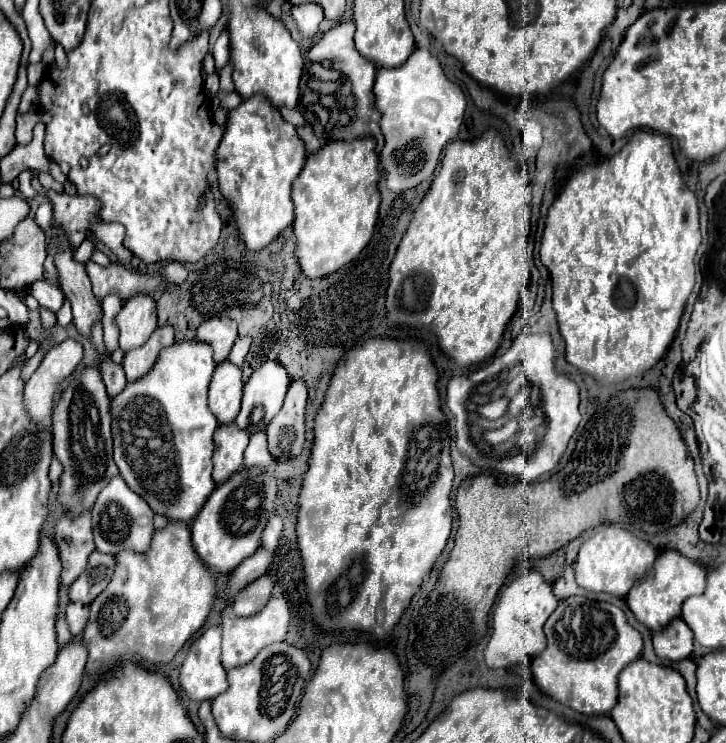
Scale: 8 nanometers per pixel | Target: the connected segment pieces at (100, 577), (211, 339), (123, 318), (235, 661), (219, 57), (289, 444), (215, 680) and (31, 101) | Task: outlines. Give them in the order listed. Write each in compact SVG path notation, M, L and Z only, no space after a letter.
M93 552L89 556L89 564L85 572L69 586L69 600L81 602L89 606L97 594L101 594L115 570L115 556L103 556L101 552Z
M209 318L197 328L197 340L213 346L213 360L221 364L237 338L237 322L231 318Z
M145 294L131 296L115 316L115 324L119 328L119 348L123 352L141 346L157 328L155 300Z
M271 598L267 606L249 618L237 618L237 616L223 616L223 664L225 668L237 668L247 662L251 662L263 648L275 642L283 642L285 634L289 630L289 606L283 598Z
M223 30L221 36L217 38L217 42L213 46L213 58L215 58L215 72L221 74L221 70L229 62L229 36L227 36L227 30Z
M293 380L285 396L283 408L267 424L267 446L275 460L291 460L305 446L305 406L307 388L303 380Z
M221 626L207 628L187 652L179 672L181 688L195 702L213 700L227 690L225 668L221 664Z
M27 86L21 104L19 104L19 112L29 112L37 108L37 88L35 86Z

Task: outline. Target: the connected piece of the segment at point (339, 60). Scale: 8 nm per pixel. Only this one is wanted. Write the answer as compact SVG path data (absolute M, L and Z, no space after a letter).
M353 22L337 24L335 28L325 32L321 36L321 40L309 50L307 62L311 66L307 66L307 62L305 62L305 68L303 68L303 78L309 78L309 76L315 78L317 76L319 80L323 80L319 76L319 66L313 64L313 62L327 62L331 68L335 68L339 74L343 74L349 80L349 90L351 90L351 96L353 96L353 104L341 104L341 102L331 104L333 100L337 100L333 96L331 96L331 100L325 100L325 104L323 102L319 104L321 96L319 98L301 96L299 98L299 110L303 112L307 124L313 128L315 136L321 138L323 142L329 142L329 140L349 140L349 130L355 130L355 134L357 134L357 130L363 130L361 136L363 134L373 134L375 136L375 140L377 140L377 154L379 154L383 144L385 144L385 138L383 138L381 128L379 128L379 122L381 122L383 114L375 108L375 96L373 96L373 84L375 84L375 72L377 70L375 70L373 62L369 62L367 58L363 58L357 52L353 36L355 36L355 24Z

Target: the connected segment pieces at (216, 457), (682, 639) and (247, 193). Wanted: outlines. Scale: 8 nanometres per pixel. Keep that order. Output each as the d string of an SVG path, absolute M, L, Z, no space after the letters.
M225 424L215 430L215 452L213 452L213 480L225 482L233 472L243 466L243 452L247 448L249 434L237 428L237 424Z
M675 618L661 632L653 634L653 646L663 660L689 658L693 652L693 632L681 618Z
M255 94L247 100L243 100L233 112L229 112L227 126L221 138L221 144L217 148L217 176L219 176L219 188L221 194L231 202L235 216L237 216L237 228L241 234L241 240L249 250L261 250L271 240L275 240L291 222L293 222L293 202L291 202L291 188L295 178L299 176L303 164L305 164L307 152L305 142L297 136L295 126L283 120L281 112L261 94Z

